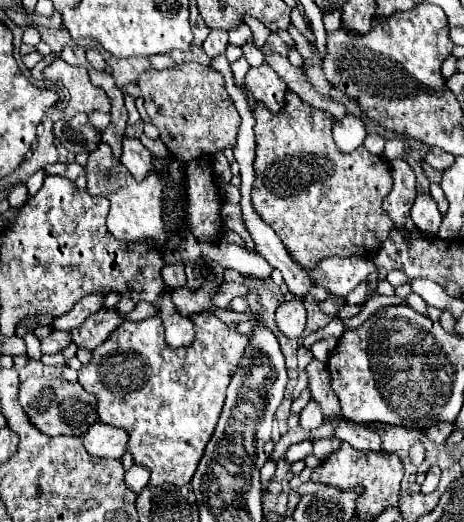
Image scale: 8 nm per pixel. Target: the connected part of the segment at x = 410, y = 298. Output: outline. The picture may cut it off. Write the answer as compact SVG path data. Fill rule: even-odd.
M412 292L406 297L406 304L412 309L416 310L418 313L423 314L425 316L428 315L426 303L416 293Z

